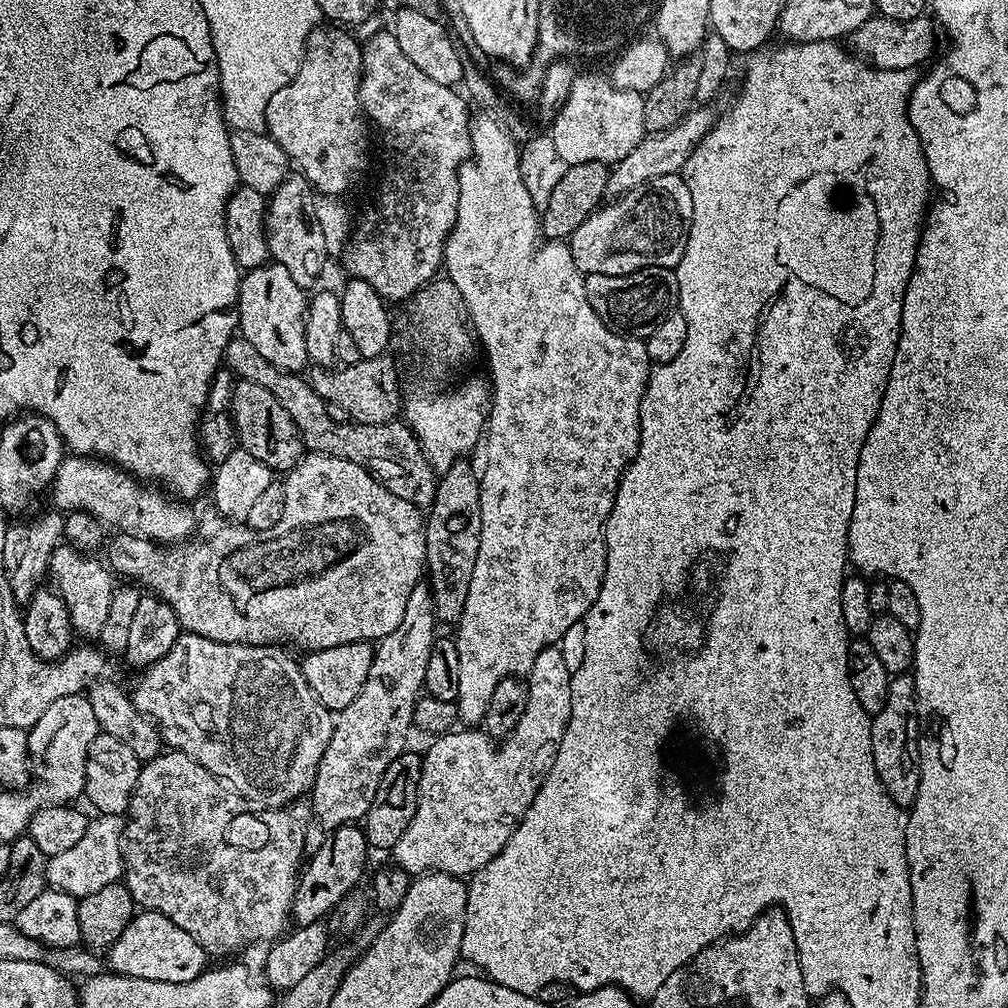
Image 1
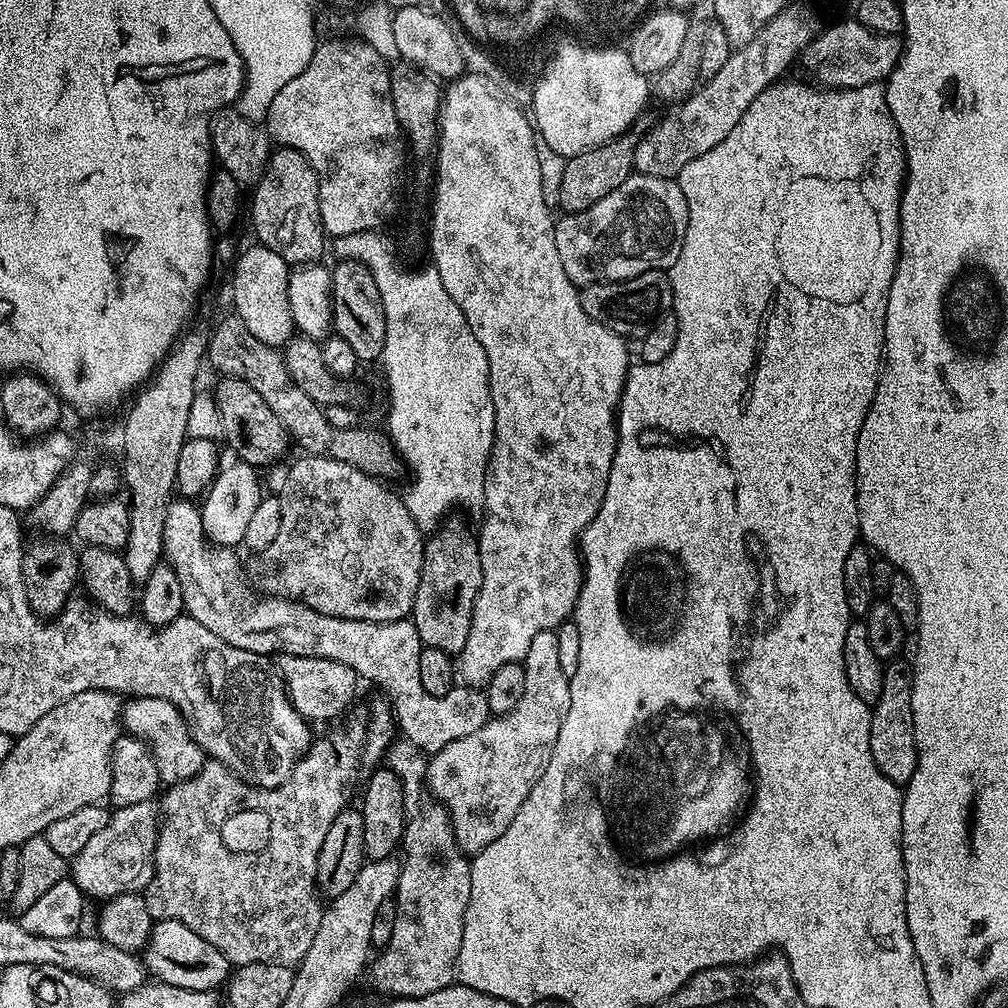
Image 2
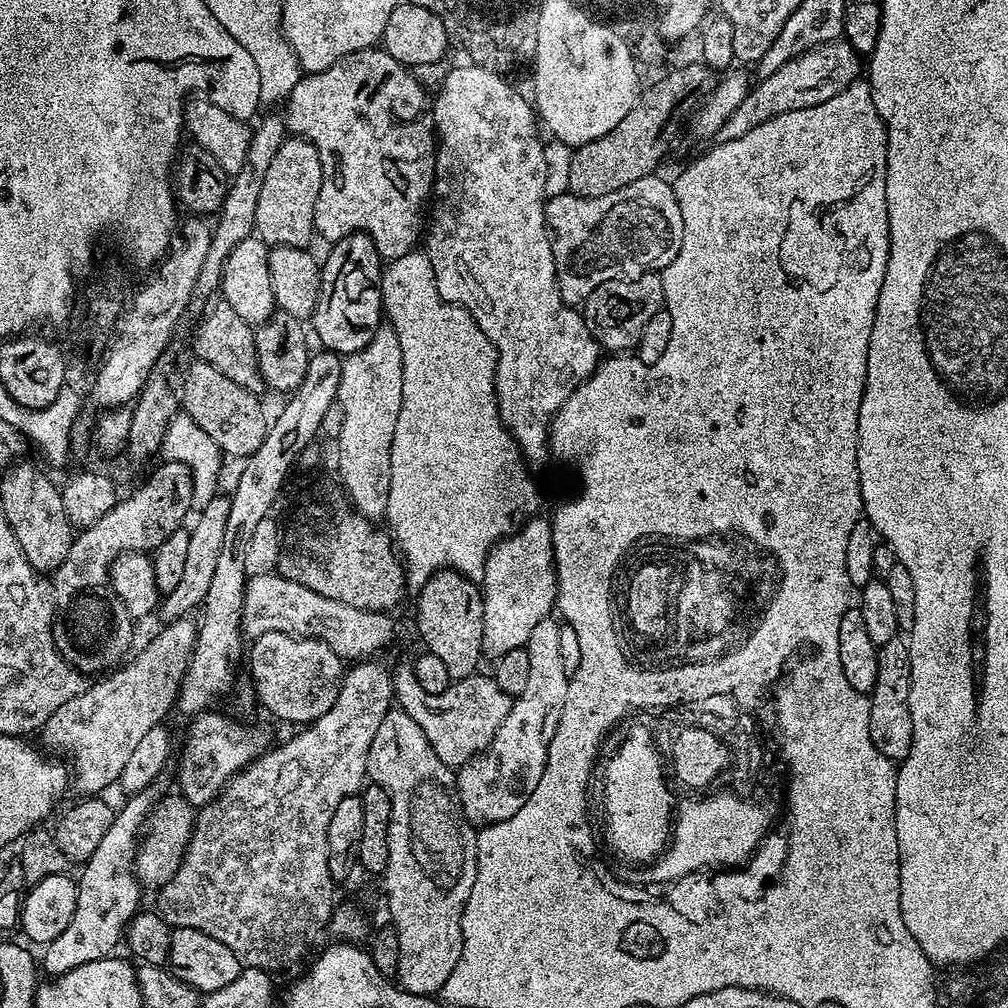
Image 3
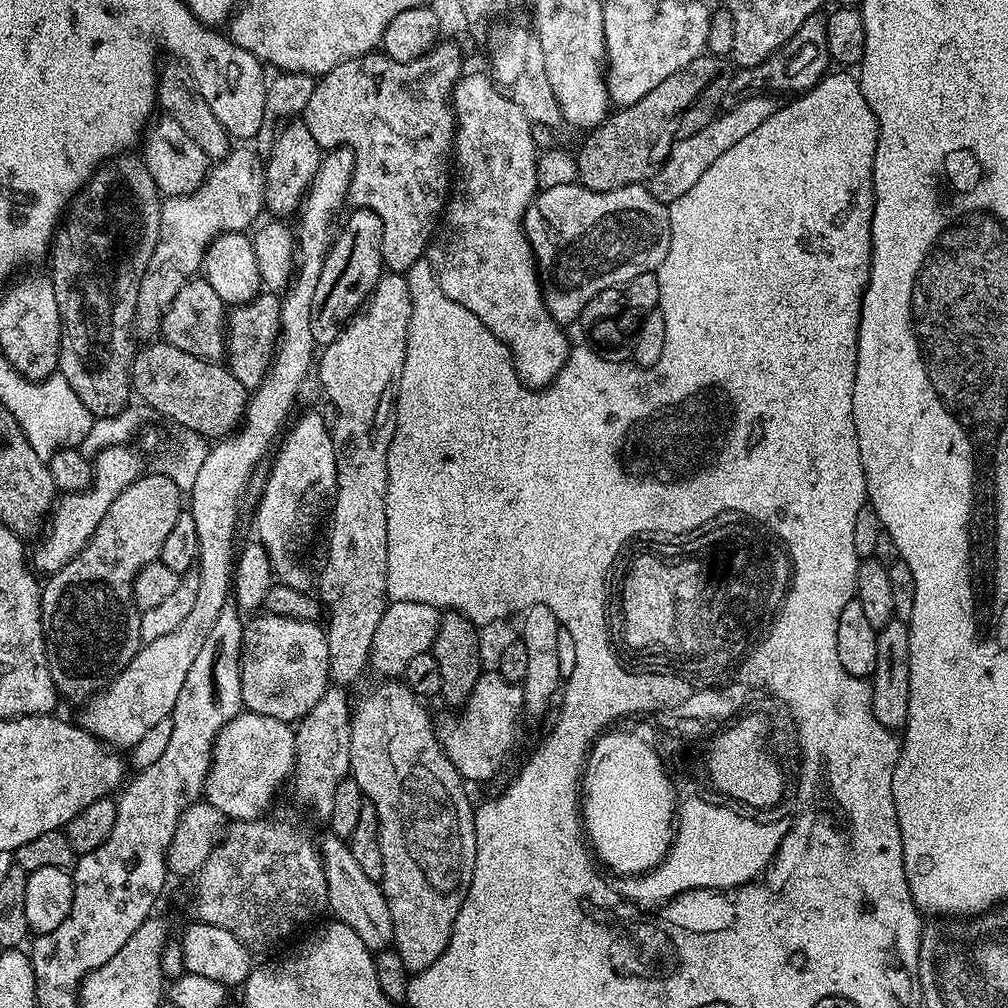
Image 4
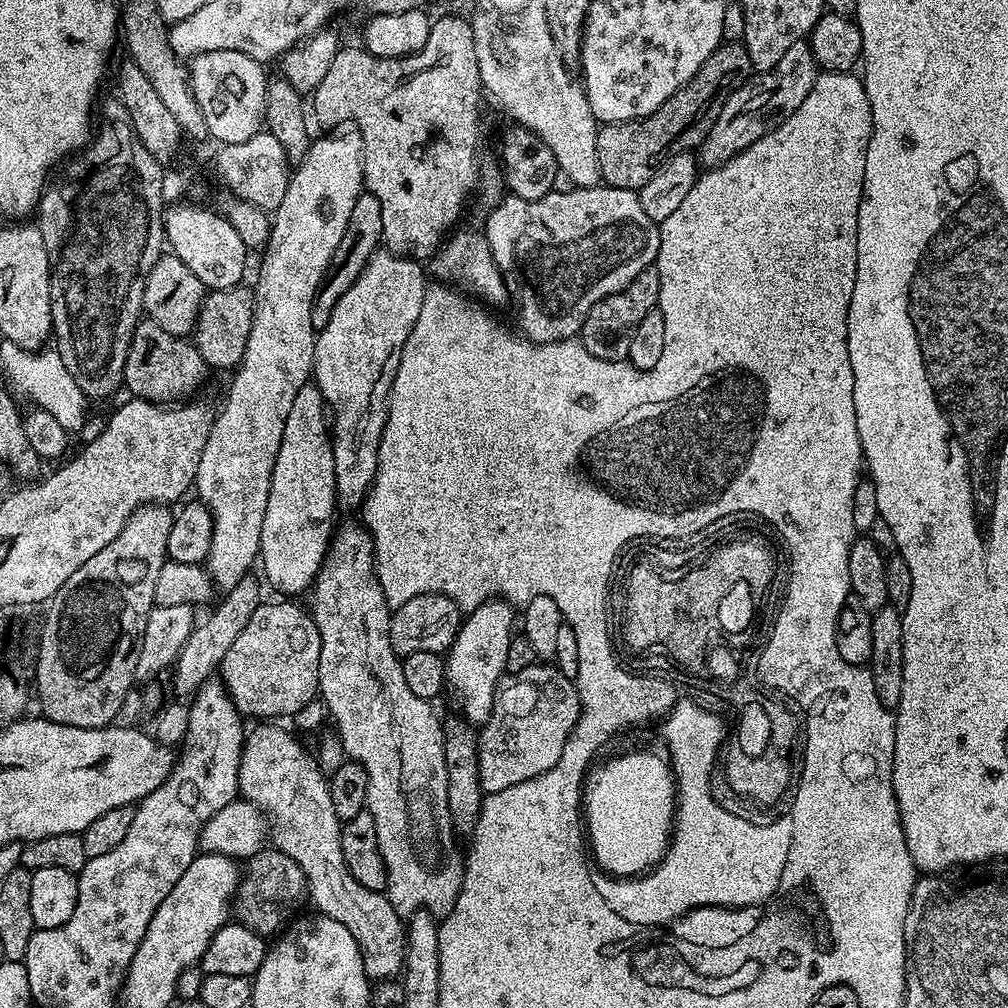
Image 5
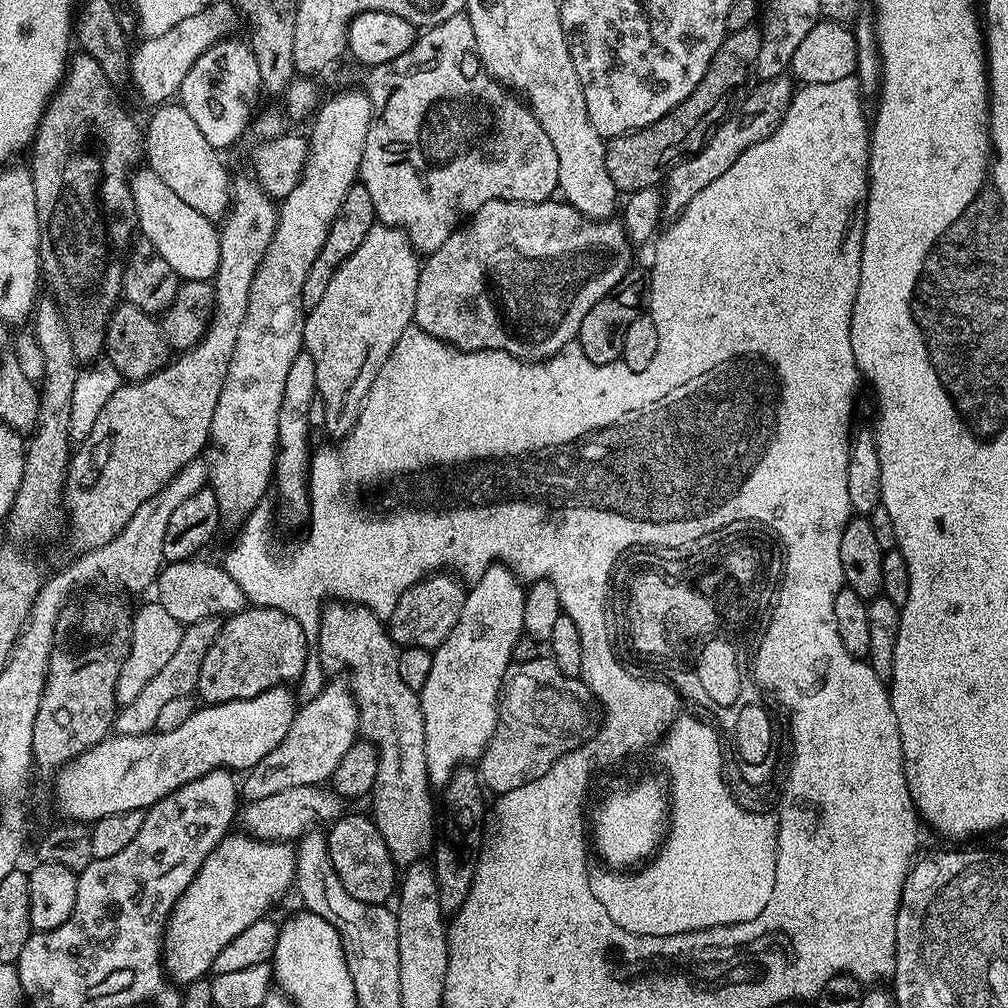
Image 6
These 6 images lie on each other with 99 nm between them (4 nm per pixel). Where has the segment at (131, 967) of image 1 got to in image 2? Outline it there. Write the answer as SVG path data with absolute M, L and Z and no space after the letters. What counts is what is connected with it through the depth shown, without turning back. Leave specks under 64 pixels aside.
M157 920L153 923L152 933L142 953L142 959L145 969L151 975L153 972L156 975L153 977L159 983L186 990L216 990L230 976L230 965L222 950L210 946L206 938L194 934L190 926L182 926L182 922L177 920Z

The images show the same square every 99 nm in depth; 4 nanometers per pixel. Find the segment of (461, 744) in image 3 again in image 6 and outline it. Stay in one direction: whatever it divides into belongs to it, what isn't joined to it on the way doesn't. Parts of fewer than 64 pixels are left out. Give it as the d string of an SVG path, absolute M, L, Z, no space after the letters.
M541 654L534 662L513 663L502 689L496 729L478 761L485 789L499 794L542 778L558 758L593 740L601 723L598 698L583 680L562 674L547 655Z

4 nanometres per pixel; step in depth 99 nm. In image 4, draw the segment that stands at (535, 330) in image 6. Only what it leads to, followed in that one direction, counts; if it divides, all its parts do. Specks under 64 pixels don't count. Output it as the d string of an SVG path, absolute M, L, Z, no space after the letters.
M575 182L570 185L549 187L537 191L535 198L532 200L532 204L524 211L524 233L528 236L528 241L532 247L532 254L536 257L539 271L545 277L547 277L546 275L552 276L552 281L549 284L547 281L542 288L544 304L547 306L549 314L552 315L552 319L561 326L568 326L571 320L573 322L579 321L584 307L602 290L619 288L622 284L630 283L638 274L655 272L670 250L670 218L668 217L667 207L661 200L655 200L652 197L651 191L644 184L631 184L625 188L610 190L609 192L595 192L589 188L585 188L583 184Z

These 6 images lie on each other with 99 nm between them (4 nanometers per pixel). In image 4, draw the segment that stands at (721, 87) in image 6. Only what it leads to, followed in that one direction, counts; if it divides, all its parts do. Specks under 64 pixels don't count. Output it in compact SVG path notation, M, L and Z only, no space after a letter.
M705 54L694 58L682 70L670 74L666 82L658 82L646 98L638 98L630 106L613 111L608 119L597 128L591 129L581 146L575 153L579 183L595 192L609 192L625 188L631 184L644 184L654 171L652 151L664 132L664 127L675 116L680 116L704 91L708 83L720 72L721 57Z

